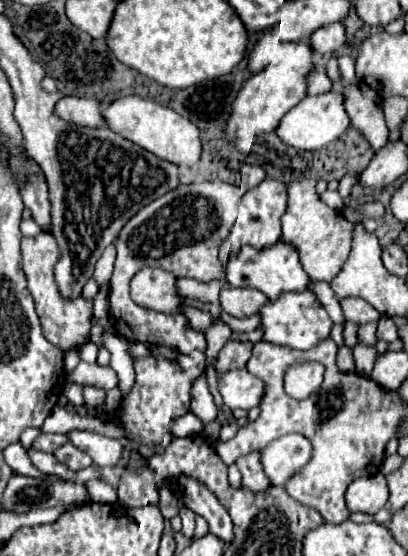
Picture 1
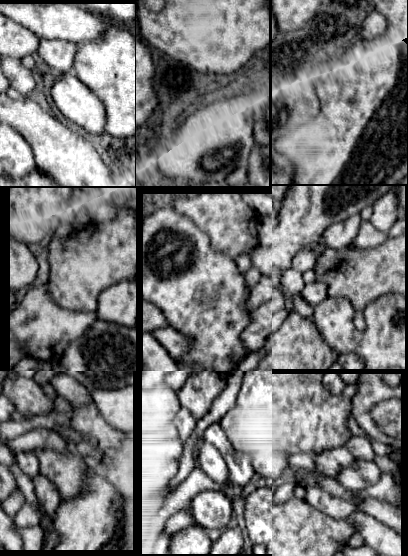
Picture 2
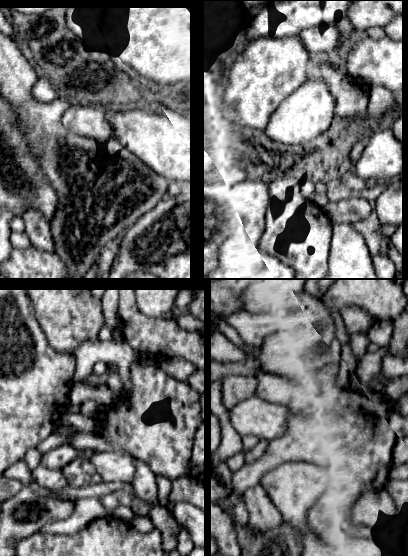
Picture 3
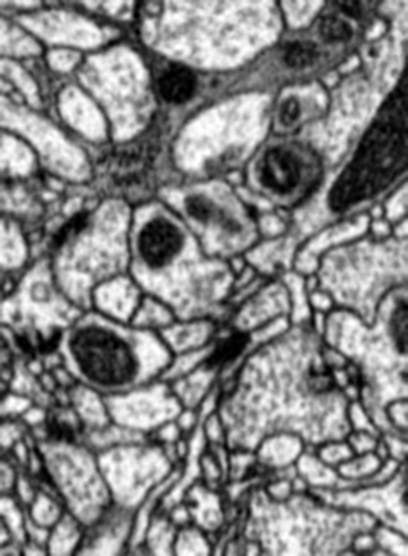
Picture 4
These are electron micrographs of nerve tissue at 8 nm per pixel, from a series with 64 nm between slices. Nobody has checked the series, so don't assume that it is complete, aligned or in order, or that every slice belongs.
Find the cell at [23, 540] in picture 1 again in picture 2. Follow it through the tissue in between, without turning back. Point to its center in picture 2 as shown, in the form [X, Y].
[291, 541]

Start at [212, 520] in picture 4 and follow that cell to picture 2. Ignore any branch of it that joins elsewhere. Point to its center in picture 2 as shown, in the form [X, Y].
[211, 509]

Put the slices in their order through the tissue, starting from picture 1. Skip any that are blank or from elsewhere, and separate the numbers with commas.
1, 3, 4, 2

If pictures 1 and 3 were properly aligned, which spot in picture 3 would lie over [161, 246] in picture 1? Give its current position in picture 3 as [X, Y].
[156, 255]

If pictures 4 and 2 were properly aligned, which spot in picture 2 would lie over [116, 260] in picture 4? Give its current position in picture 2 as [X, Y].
[123, 263]

